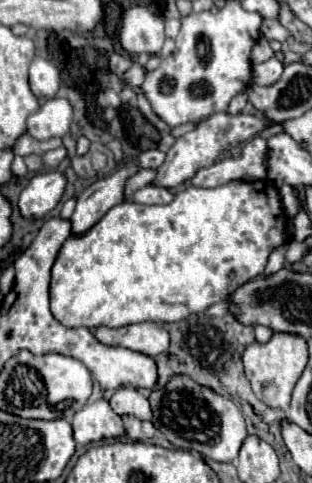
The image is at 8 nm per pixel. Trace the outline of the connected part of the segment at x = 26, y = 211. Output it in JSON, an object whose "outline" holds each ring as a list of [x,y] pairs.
{"outline":[[[61,172],[35,174],[19,196],[19,212],[27,220],[39,220],[51,212],[63,196],[65,176]]]}

